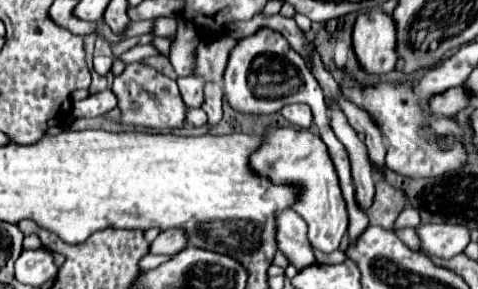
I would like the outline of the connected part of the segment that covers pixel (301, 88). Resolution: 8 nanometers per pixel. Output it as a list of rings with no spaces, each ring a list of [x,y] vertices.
[[[259,29],[253,35],[239,39],[237,45],[231,49],[223,79],[225,79],[225,95],[229,99],[229,105],[241,113],[275,113],[275,111],[281,111],[287,103],[307,103],[311,107],[319,135],[323,143],[329,147],[329,155],[339,175],[339,183],[349,211],[349,239],[353,243],[367,229],[369,219],[355,199],[355,187],[351,179],[347,151],[339,143],[339,139],[335,137],[329,125],[331,119],[329,119],[323,91],[319,91],[319,83],[315,83],[315,77],[311,75],[307,61],[287,43],[283,35],[279,35],[273,29]]]

